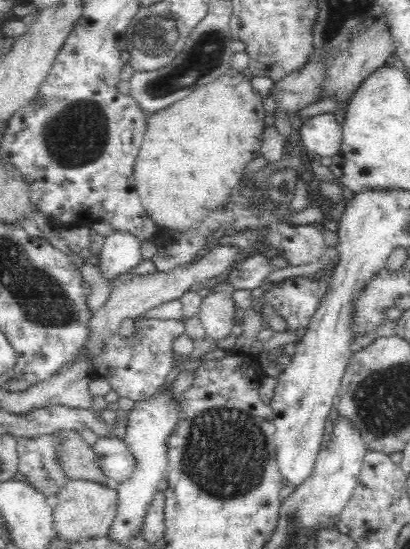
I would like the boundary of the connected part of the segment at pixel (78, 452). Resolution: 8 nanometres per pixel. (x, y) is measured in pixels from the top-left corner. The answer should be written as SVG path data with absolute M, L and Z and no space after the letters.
M69 428L69 430L57 430L51 435L55 441L55 459L61 467L64 478L92 479L95 482L112 485L95 461L92 447L83 441L81 431Z

